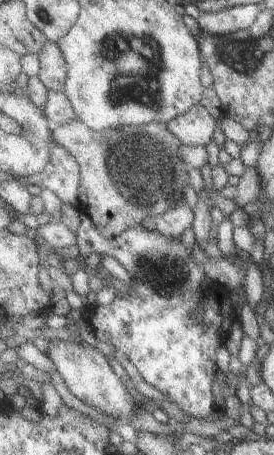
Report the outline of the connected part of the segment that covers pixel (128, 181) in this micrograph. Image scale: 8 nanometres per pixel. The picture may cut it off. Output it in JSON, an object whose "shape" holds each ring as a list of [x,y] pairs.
{"shape":[[[75,120],[68,122],[66,125],[55,126],[54,132],[55,138],[58,140],[58,144],[61,147],[67,148],[69,152],[80,162],[83,170],[83,180],[81,185],[81,202],[83,202],[83,210],[91,215],[94,222],[98,226],[101,234],[106,237],[118,237],[122,235],[126,230],[135,228],[139,225],[144,225],[144,222],[153,215],[165,215],[181,200],[185,200],[185,186],[189,186],[189,165],[186,164],[186,158],[182,157],[182,140],[170,129],[167,123],[162,122],[150,122],[141,126],[124,126],[121,128],[105,129],[102,131],[95,130],[90,126],[87,126],[83,121]]]}

